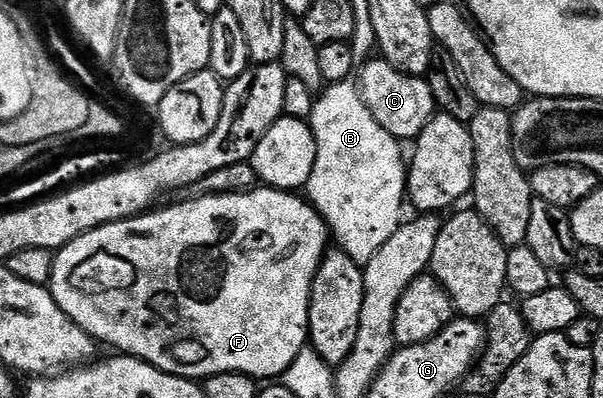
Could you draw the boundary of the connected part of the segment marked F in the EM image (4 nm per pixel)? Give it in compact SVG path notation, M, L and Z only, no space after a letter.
M258 185L248 191L230 191L226 195L202 193L199 196L199 199L190 199L187 203L174 203L163 211L151 210L149 213L136 215L132 219L121 219L118 223L109 223L76 237L54 255L54 268L50 274L54 300L60 305L70 303L69 310L78 311L80 326L83 331L90 332L91 339L99 344L107 343L108 346L115 347L115 352L151 363L156 369L169 375L179 375L182 379L195 381L205 381L208 376L220 373L240 373L255 381L270 381L273 380L270 379L273 375L285 376L292 361L308 343L308 335L304 330L306 309L310 301L314 274L328 251L328 228L321 215L305 198L297 199L297 194L277 191L275 187Z

